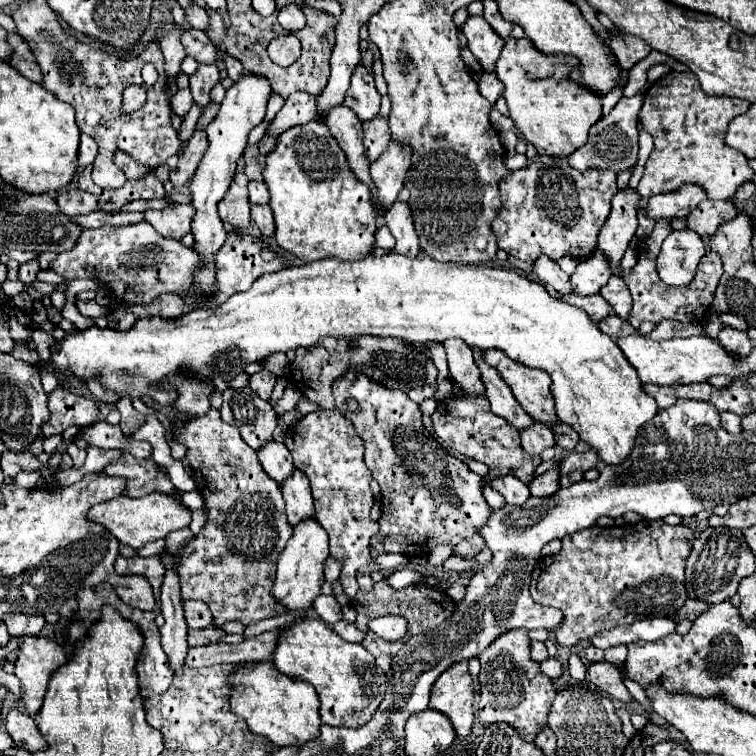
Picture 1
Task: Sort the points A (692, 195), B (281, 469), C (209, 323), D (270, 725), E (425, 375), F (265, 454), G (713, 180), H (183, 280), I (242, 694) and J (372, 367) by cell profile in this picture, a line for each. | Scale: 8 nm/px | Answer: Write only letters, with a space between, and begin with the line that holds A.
A
B F
C
D I
E J
G
H

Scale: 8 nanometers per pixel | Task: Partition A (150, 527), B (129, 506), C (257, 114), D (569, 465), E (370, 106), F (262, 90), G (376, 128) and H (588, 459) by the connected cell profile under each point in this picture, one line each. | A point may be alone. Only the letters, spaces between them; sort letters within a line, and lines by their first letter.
A B
C F
D H
E
G

